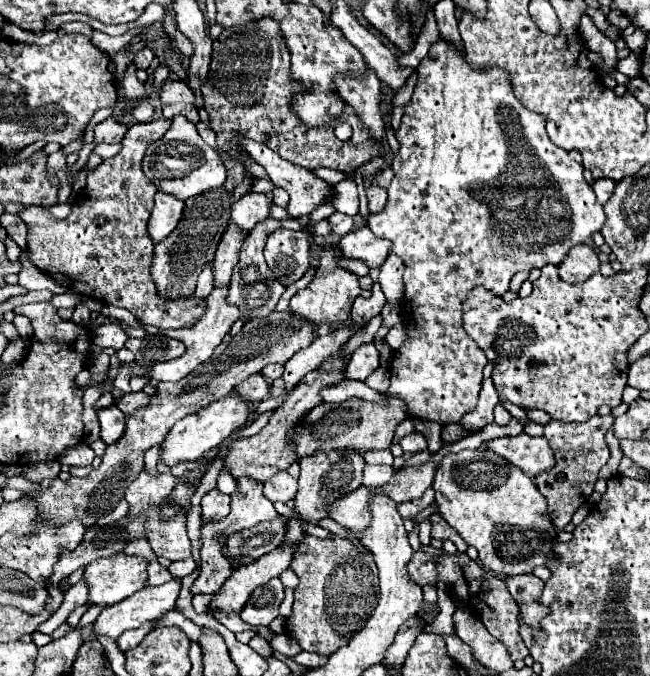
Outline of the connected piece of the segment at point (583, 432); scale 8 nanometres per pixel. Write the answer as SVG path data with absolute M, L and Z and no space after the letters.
M596 415L584 423L562 423L562 421L552 421L546 425L544 437L548 439L554 457L556 457L556 467L552 471L546 471L542 475L536 477L536 485L540 489L540 493L546 497L548 501L548 515L552 519L552 523L556 525L556 529L564 529L566 523L570 523L572 515L576 513L576 509L590 497L590 493L594 491L594 483L598 479L598 471L600 467L606 465L610 451L606 445L606 431L612 427L614 417L610 415Z

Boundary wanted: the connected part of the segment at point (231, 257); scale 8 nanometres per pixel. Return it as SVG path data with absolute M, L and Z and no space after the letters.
M228 225L228 229L224 231L220 245L216 249L214 261L212 261L212 269L214 269L214 287L228 287L230 283L230 275L232 275L232 267L238 261L238 249L242 245L246 231L238 229L236 225Z

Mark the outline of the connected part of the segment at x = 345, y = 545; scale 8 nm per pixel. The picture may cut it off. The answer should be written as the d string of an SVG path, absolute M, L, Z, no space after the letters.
M306 537L302 545L294 551L294 559L290 569L296 573L299 579L298 587L294 591L296 601L292 607L292 617L286 619L286 633L294 637L304 651L320 653L320 655L332 655L338 647L346 645L354 631L360 631L366 625L366 619L374 611L378 603L378 569L370 553L362 553L356 549L348 539L332 537L332 539L318 539L318 537Z

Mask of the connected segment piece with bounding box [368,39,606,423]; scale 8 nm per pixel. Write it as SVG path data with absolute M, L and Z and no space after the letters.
M442 39L438 43L434 43L434 47L430 47L428 55L422 59L422 63L416 67L416 71L418 71L418 83L416 83L412 101L404 107L402 125L396 133L400 149L392 157L394 179L392 179L392 185L388 187L388 203L386 203L384 211L368 217L368 227L372 229L372 233L382 239L388 239L392 243L390 253L398 255L406 267L404 269L404 301L402 301L404 305L402 307L404 307L404 323L408 327L408 339L398 351L394 351L394 357L390 363L388 395L404 401L408 407L408 415L414 419L426 419L426 421L436 421L436 423L460 423L460 419L466 413L470 413L478 403L478 393L480 393L480 385L482 385L482 369L488 363L486 355L482 355L480 347L474 343L474 339L470 339L466 335L466 331L462 327L462 303L468 297L468 293L474 287L482 285L482 287L490 289L494 295L504 295L508 291L510 279L518 271L530 271L536 267L542 269L548 263L552 263L552 265L562 263L562 259L566 257L566 251L570 251L570 247L588 243L592 239L592 235L602 229L602 225L606 223L606 215L604 215L602 205L596 203L596 195L594 195L592 187L582 177L584 167L580 163L572 161L568 157L568 151L556 147L548 139L546 131L542 131L542 115L528 111L514 97L506 71L502 71L498 67L486 69L482 73L472 71L470 65L466 63L464 55L458 55L458 51Z

